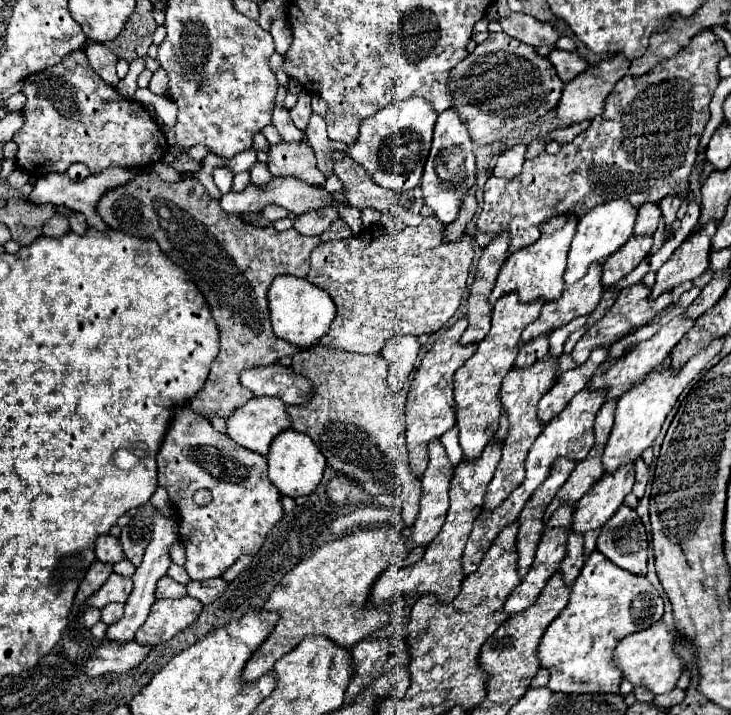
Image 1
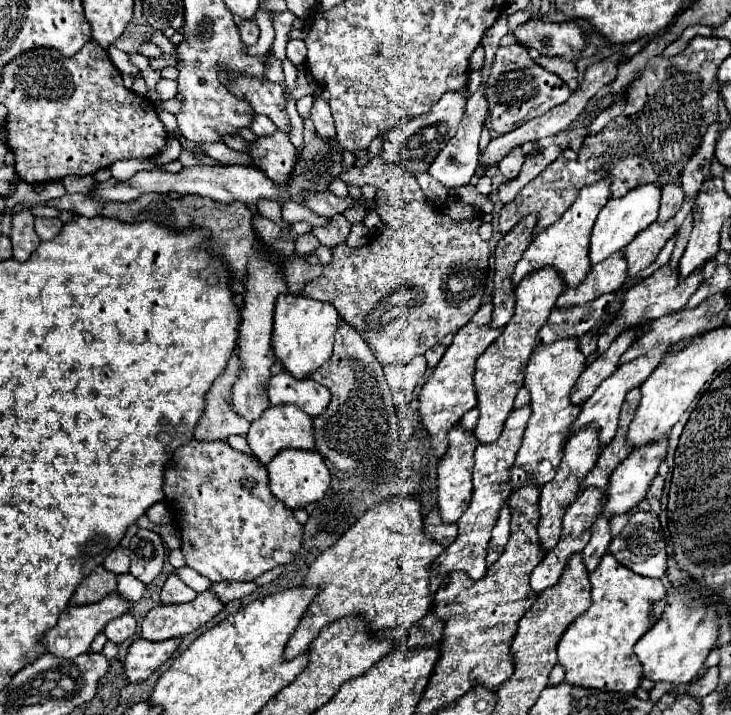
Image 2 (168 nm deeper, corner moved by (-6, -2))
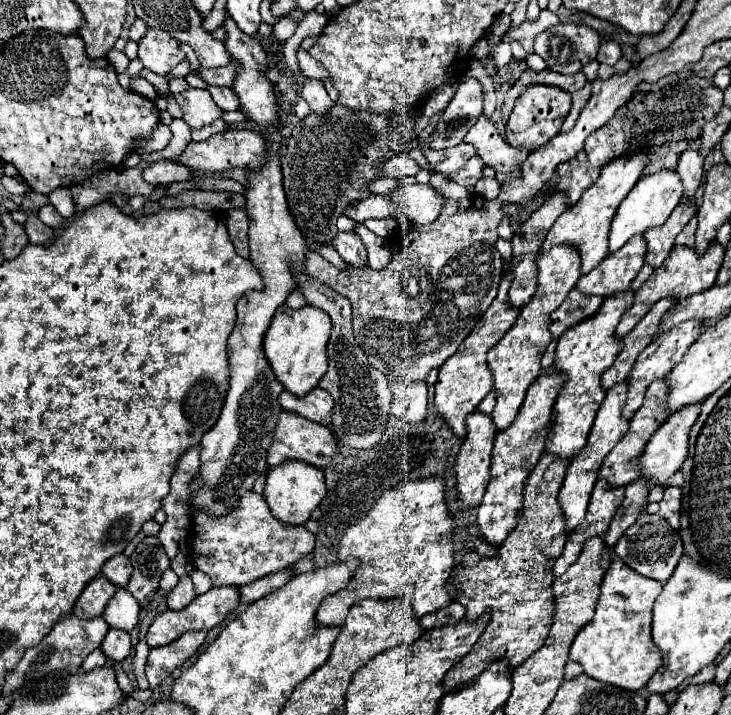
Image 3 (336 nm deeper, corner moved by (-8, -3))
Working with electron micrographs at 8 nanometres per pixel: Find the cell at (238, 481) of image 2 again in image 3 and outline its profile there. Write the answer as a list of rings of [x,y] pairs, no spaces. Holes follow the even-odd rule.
[[[248,491],[224,519],[212,519],[210,515],[200,513],[192,523],[194,567],[204,571],[216,587],[242,587],[260,577],[286,569],[308,555],[314,549],[314,541],[314,533],[310,533],[306,527],[292,527],[272,519],[268,503],[254,491]]]

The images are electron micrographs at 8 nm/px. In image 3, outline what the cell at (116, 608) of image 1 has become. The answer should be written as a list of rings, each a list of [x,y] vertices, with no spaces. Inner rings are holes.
[[[110,629],[108,635],[104,637],[100,649],[104,651],[104,657],[112,663],[122,663],[130,651],[132,651],[132,641],[130,641],[130,633],[120,631],[120,629]]]

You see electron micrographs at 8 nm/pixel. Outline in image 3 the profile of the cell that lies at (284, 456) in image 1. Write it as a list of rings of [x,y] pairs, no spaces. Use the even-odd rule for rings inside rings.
[[[288,461],[280,467],[274,467],[266,475],[264,485],[264,499],[268,507],[272,509],[272,515],[288,525],[304,525],[312,511],[320,505],[322,497],[326,495],[326,483],[324,483],[324,471],[310,467],[308,463],[300,461]]]

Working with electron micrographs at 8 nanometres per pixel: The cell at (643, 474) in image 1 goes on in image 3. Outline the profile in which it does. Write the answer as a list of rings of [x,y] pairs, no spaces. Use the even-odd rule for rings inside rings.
[[[668,487],[664,491],[664,499],[660,501],[660,515],[680,531],[680,511],[682,511],[682,489]]]

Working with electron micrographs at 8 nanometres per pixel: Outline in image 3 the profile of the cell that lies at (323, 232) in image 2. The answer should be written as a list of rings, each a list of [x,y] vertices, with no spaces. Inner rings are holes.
[[[354,231],[338,233],[332,245],[340,253],[340,257],[352,267],[368,267],[368,251]]]

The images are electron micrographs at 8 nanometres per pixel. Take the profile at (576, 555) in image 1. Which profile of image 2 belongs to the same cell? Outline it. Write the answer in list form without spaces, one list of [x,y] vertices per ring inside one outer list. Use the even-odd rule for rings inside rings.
[[[598,518],[594,522],[594,526],[590,528],[590,542],[582,550],[582,560],[584,560],[584,566],[588,572],[592,572],[600,564],[600,558],[608,552],[610,540],[612,540],[612,536],[610,536],[610,528],[608,528],[608,520]]]

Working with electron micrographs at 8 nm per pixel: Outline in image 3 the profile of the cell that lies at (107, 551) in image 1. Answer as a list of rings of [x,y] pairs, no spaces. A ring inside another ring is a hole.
[[[116,555],[110,561],[104,563],[102,567],[102,575],[108,577],[108,581],[112,581],[118,587],[124,587],[132,575],[132,563],[126,555]]]

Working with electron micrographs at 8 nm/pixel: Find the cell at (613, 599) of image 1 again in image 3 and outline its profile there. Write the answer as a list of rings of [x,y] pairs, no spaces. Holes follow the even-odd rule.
[[[614,559],[612,567],[602,579],[600,589],[602,593],[596,615],[592,623],[588,623],[576,635],[570,649],[570,659],[578,661],[584,667],[584,673],[598,681],[628,691],[640,691],[662,663],[662,655],[652,641],[652,605],[660,595],[662,585],[636,575],[636,571],[620,563],[620,559]]]

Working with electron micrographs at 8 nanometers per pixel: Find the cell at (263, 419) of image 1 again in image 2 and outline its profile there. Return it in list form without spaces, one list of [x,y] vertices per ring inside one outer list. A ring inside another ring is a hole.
[[[282,404],[282,406],[268,406],[258,420],[252,422],[246,442],[254,456],[258,456],[264,464],[268,464],[280,450],[284,448],[302,448],[302,450],[314,450],[314,428],[312,418],[302,412],[298,406]]]

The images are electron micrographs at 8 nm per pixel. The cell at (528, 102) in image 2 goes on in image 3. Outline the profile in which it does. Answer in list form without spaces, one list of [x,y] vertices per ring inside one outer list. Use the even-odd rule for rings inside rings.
[[[540,85],[528,87],[524,95],[516,101],[516,107],[510,115],[510,121],[506,127],[506,141],[514,147],[522,147],[528,151],[534,151],[546,145],[560,131],[570,111],[570,105],[572,105],[572,99],[570,99],[570,93],[566,91],[560,91],[556,87],[540,87]]]

